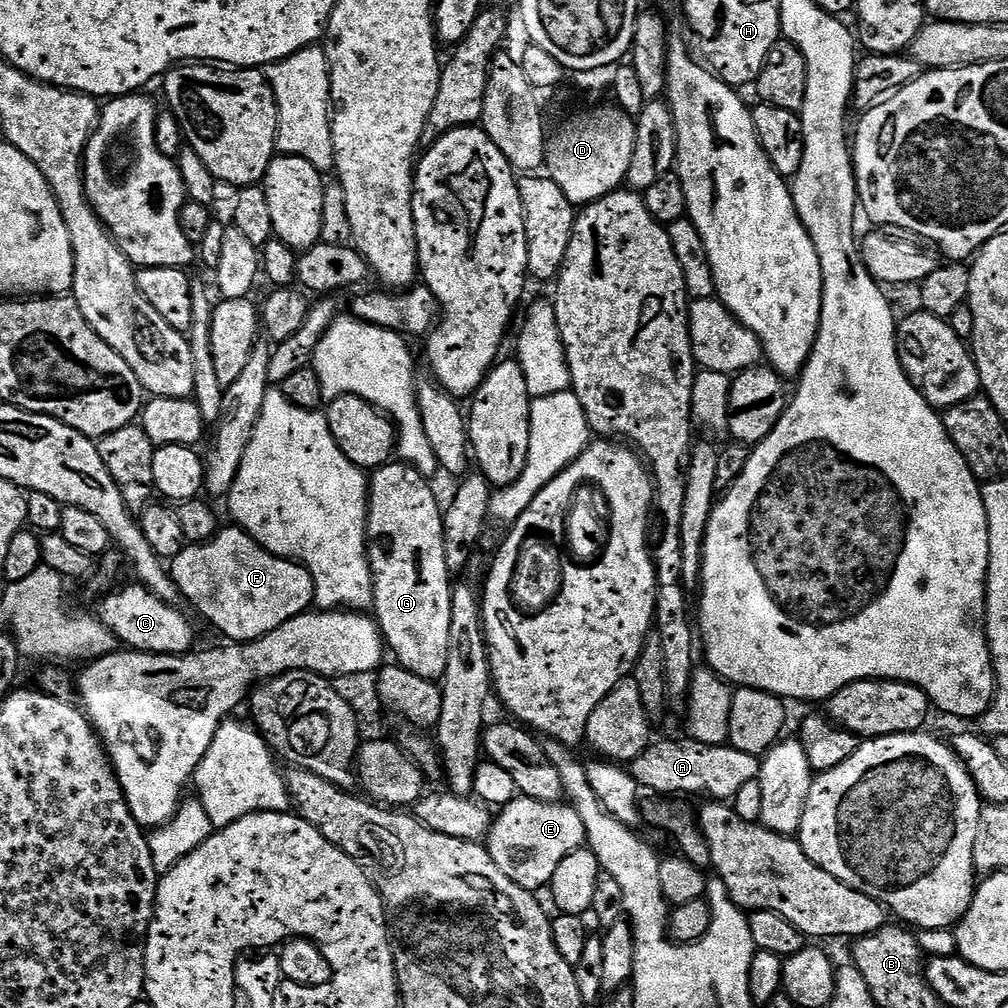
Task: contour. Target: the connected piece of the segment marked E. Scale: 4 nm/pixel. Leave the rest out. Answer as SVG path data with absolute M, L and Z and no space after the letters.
M517 795L495 813L486 847L498 870L506 874L510 883L536 894L539 888L547 889L551 885L554 870L558 870L562 858L585 847L587 839L582 818L578 818L576 811L567 803L547 804L529 796Z

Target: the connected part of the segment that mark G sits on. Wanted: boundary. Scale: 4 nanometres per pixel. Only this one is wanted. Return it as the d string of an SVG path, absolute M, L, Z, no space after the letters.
M389 462L383 468L375 469L370 476L368 490L368 563L372 566L372 598L374 601L374 619L380 626L380 634L387 647L396 655L395 663L408 672L418 674L433 682L443 681L446 674L446 662L450 659L450 610L452 609L453 573L446 566L446 542L444 541L444 512L442 504L436 501L436 492L431 488L429 477L422 475L416 468L403 462Z

